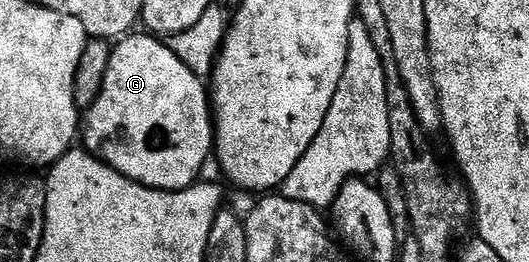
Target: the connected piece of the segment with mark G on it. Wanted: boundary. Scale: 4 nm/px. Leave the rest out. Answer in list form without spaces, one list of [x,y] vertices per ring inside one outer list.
[[[150,33],[128,34],[111,48],[109,69],[105,69],[105,81],[95,103],[86,108],[81,119],[81,143],[90,155],[96,155],[102,163],[108,163],[117,173],[129,177],[134,183],[152,187],[158,191],[180,191],[194,187],[203,166],[213,155],[215,124],[213,104],[204,80],[194,75],[167,47],[162,38]]]

